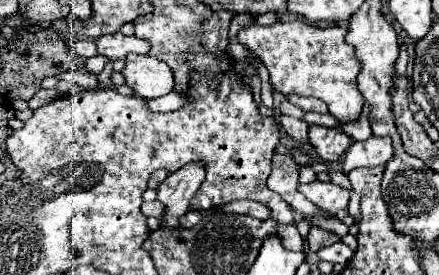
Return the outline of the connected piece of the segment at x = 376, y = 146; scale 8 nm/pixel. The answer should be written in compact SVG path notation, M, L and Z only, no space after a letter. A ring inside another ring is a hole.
M371 136L365 142L355 142L345 160L343 160L343 172L347 174L353 168L373 168L373 166L385 166L389 162L389 158L393 158L393 144L389 142L389 138L377 138Z

